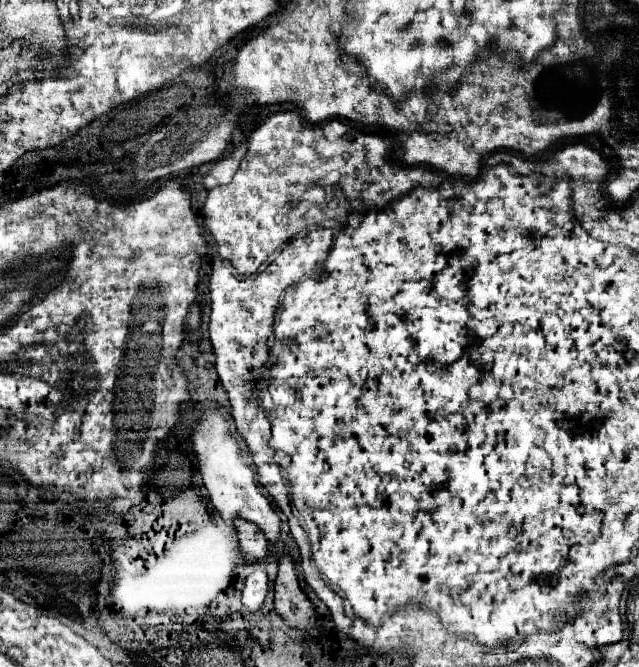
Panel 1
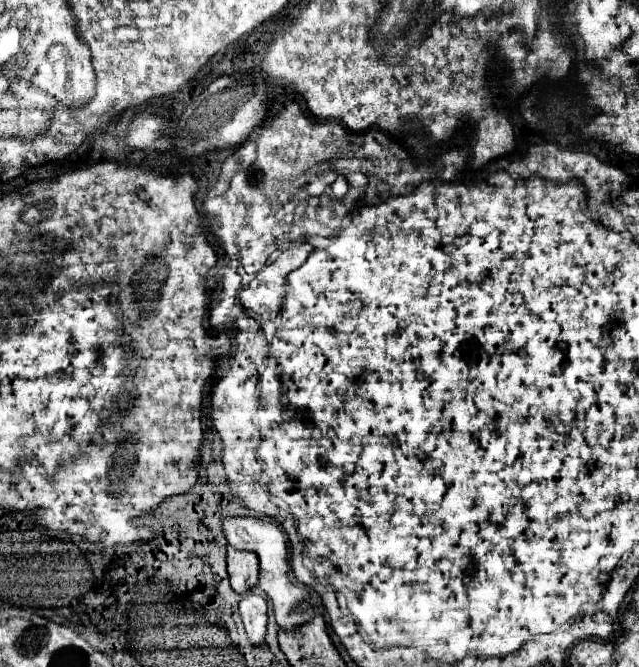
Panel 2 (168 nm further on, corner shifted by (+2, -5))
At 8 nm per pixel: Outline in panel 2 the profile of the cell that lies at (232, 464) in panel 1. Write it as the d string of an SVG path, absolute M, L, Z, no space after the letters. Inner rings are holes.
M223 517L223 533L227 537L227 541L235 547L235 549L249 549L255 551L259 557L259 587L269 595L273 609L275 609L275 619L277 625L281 629L291 629L293 625L301 625L307 621L307 613L303 615L293 615L291 609L301 601L301 599L309 599L307 591L301 587L291 585L291 581L287 579L287 571L289 571L289 563L287 563L287 543L283 537L283 531L267 519L261 517Z

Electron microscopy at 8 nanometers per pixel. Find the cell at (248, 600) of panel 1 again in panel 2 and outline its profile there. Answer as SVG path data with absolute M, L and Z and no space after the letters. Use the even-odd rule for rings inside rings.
M247 593L239 603L239 611L249 641L253 645L263 645L267 629L267 601L257 593Z

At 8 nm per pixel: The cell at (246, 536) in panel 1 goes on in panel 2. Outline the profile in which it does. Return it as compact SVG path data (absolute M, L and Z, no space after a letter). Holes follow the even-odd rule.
M227 545L227 567L231 577L231 587L237 593L245 593L257 585L259 563L255 553L239 551L233 545Z

